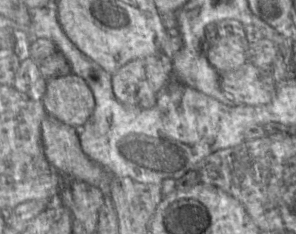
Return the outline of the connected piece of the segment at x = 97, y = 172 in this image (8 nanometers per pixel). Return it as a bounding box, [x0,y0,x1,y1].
[41,114,116,198]

